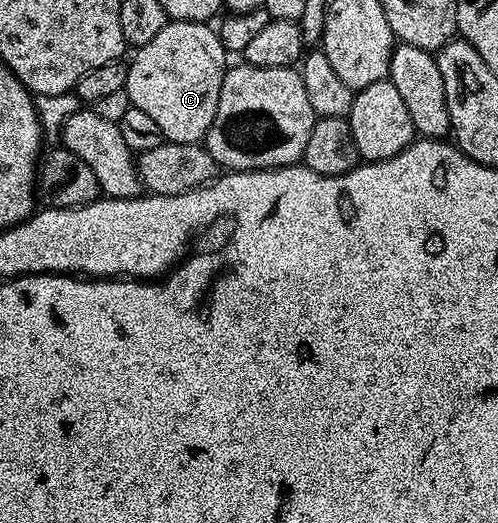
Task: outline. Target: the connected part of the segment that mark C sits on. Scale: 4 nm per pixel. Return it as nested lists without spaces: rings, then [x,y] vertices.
[[[182,19],[166,22],[165,27],[159,29],[159,34],[147,41],[147,45],[136,48],[132,52],[133,60],[128,60],[125,92],[129,102],[135,109],[143,109],[143,113],[153,118],[166,143],[201,143],[207,129],[211,129],[211,121],[215,121],[219,89],[223,89],[223,77],[227,70],[227,52],[221,44],[220,34],[209,26],[208,22],[192,23]]]

